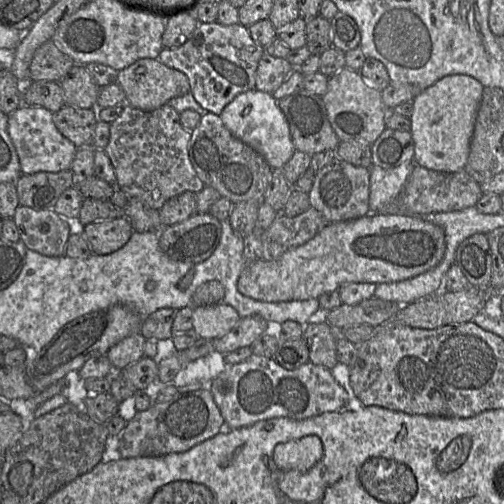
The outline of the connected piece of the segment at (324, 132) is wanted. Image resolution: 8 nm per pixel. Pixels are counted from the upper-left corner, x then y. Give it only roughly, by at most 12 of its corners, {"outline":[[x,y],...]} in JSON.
{"outline":[[302,89],[277,103],[296,151],[337,148],[321,96]]}

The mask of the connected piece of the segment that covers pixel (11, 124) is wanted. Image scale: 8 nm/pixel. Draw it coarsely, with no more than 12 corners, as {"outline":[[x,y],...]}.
{"outline":[[21,105],[8,133],[21,174],[70,170],[78,147],[50,110]]}

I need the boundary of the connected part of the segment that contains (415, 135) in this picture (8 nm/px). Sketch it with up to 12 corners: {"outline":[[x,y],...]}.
{"outline":[[441,78],[413,98],[415,164],[465,169],[484,86]]}

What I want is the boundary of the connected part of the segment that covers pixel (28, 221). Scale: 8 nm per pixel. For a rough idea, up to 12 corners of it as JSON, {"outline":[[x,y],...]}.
{"outline":[[19,205],[20,241],[44,256],[65,255],[71,220]]}

